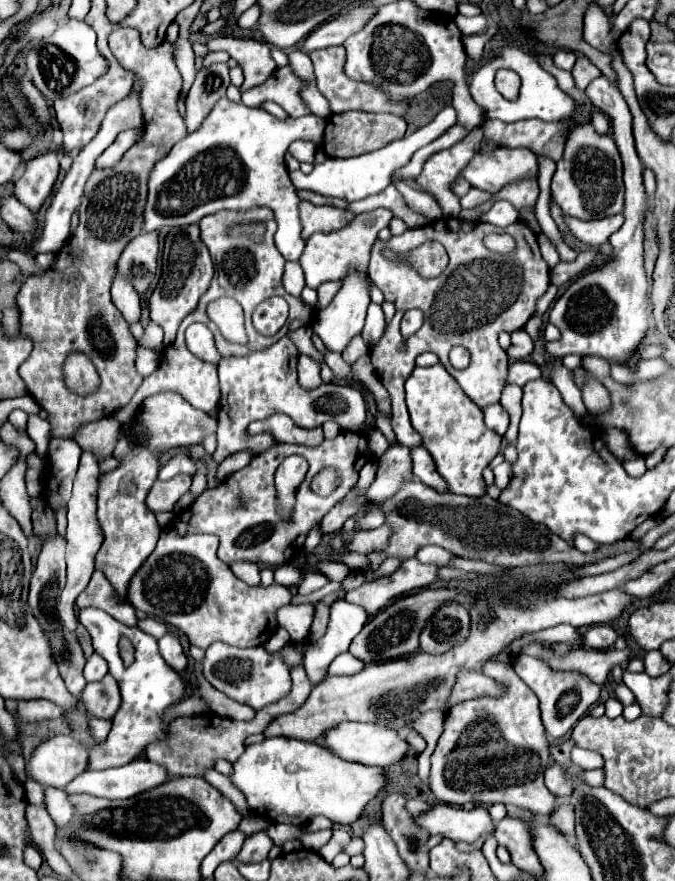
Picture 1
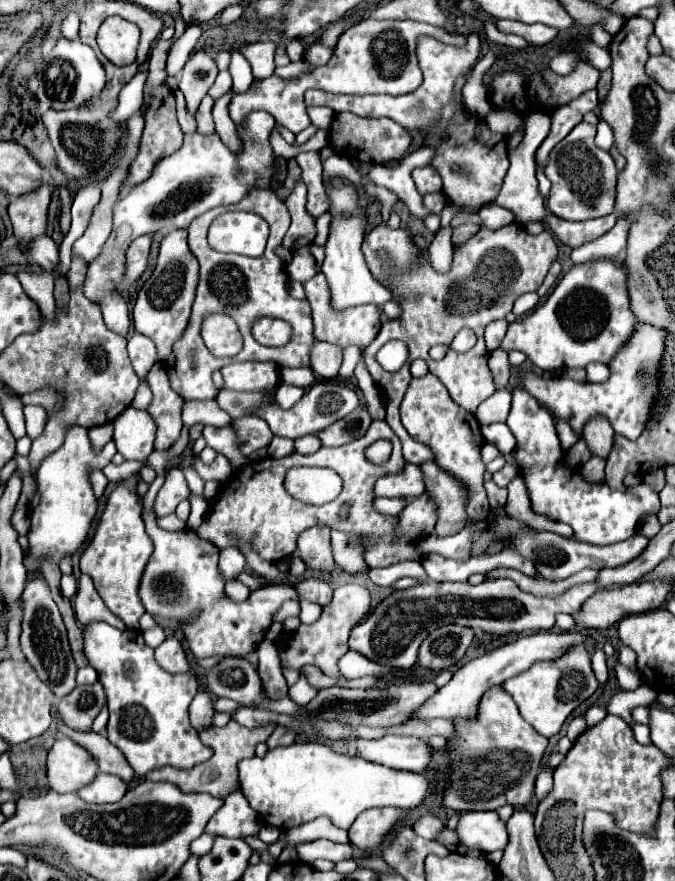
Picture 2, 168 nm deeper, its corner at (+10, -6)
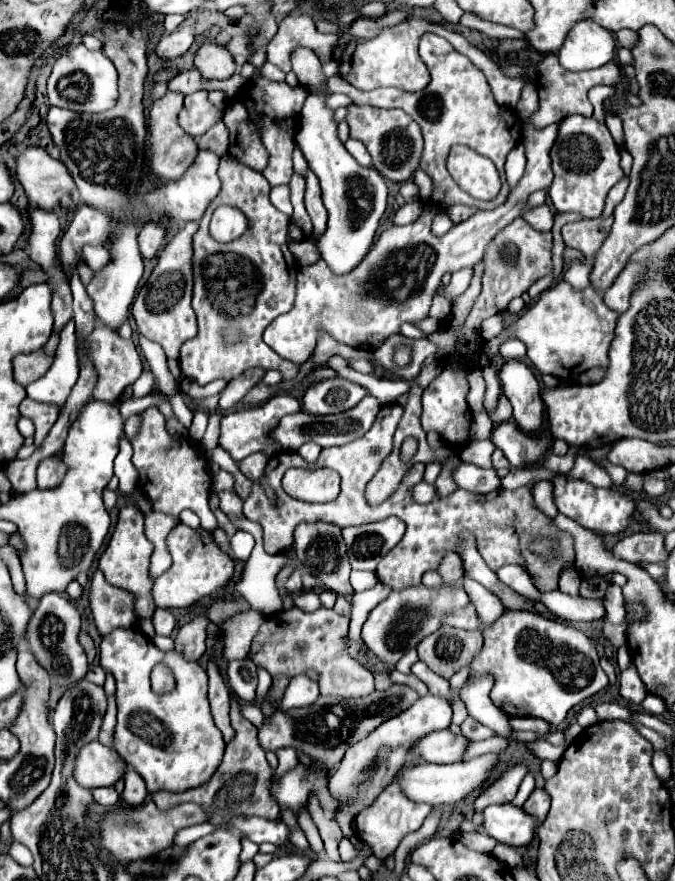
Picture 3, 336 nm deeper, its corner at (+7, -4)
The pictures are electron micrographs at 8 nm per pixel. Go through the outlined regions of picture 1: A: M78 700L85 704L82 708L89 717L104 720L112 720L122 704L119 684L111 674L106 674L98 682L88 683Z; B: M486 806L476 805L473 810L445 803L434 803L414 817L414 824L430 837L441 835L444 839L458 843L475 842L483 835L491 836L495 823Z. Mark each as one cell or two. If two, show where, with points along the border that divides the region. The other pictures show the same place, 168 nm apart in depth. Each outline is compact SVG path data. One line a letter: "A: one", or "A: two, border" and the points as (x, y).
A: one
B: one

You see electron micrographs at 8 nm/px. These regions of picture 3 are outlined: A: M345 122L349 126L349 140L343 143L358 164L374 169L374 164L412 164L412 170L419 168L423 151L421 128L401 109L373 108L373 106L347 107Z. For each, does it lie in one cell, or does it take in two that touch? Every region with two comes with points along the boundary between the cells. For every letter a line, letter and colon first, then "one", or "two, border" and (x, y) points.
A: two, border (349, 138), (352, 137), (358, 140), (367, 149), (373, 164)

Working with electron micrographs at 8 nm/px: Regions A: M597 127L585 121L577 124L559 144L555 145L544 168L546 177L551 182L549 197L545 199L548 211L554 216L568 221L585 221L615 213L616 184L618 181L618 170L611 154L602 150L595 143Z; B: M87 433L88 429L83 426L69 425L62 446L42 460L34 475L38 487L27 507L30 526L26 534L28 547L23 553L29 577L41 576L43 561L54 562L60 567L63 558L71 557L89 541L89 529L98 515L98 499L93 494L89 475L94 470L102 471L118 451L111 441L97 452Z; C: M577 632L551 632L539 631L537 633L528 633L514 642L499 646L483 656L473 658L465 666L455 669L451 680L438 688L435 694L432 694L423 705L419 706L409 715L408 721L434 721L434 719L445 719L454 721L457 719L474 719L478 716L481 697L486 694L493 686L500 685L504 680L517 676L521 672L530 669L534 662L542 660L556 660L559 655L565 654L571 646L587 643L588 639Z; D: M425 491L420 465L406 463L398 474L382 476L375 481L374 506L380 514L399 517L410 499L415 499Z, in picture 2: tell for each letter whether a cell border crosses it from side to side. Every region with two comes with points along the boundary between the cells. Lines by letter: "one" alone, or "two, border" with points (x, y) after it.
A: one
B: one
C: one
D: two, border (376, 497), (382, 495), (388, 497), (403, 495), (409, 499)

